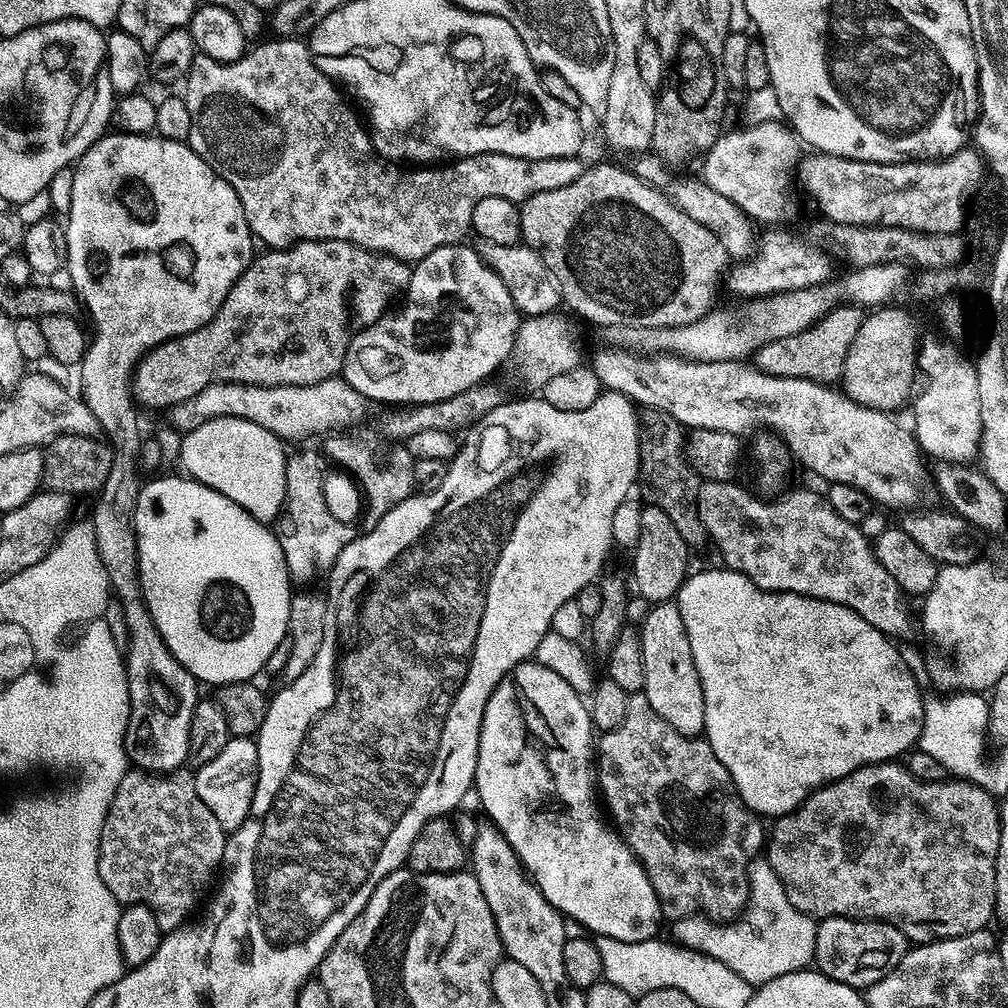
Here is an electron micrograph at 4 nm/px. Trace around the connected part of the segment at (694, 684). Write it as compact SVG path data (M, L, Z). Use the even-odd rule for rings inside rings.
M675 602L653 604L647 609L644 625L638 631L642 642L642 666L646 670L644 696L654 706L654 714L662 718L678 734L699 737L706 722L706 702L702 694L702 682L694 666L694 654L690 654L690 638L686 638L686 626Z

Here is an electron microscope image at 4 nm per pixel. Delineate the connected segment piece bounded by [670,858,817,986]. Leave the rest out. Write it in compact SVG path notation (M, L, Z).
M757 858L748 868L748 903L743 912L735 920L717 922L704 914L685 916L682 920L671 921L671 939L681 948L691 951L704 952L710 958L725 963L730 970L740 974L746 982L759 986L770 982L774 978L782 978L782 974L805 971L816 958L816 925L813 917L802 914L802 910L790 903L786 898L786 890L782 882L778 882L778 874L768 865L767 859Z

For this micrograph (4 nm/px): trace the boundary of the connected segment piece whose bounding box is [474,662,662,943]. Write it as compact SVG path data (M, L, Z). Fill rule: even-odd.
M525 662L516 668L511 668L498 682L498 686L490 694L490 698L484 707L484 717L480 727L480 741L478 742L478 762L476 763L476 778L474 792L480 795L480 804L489 821L496 825L496 829L510 842L514 854L524 865L524 871L531 876L532 881L538 886L538 890L560 911L560 915L569 921L577 920L584 929L596 936L605 935L608 938L616 938L621 942L642 942L653 939L660 928L662 913L660 903L654 894L654 886L650 886L650 878L646 878L644 867L638 863L636 856L624 843L619 831L610 827L609 821L600 817L601 805L598 803L598 792L594 787L594 729L592 727L592 714L582 701L581 693L576 692L570 686L570 682L558 678L554 670L546 670L546 666L535 662Z

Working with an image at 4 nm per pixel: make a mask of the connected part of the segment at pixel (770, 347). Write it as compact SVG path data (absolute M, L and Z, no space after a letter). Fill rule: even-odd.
M856 306L834 308L806 330L790 334L790 338L778 338L763 344L754 353L755 367L771 376L802 378L819 384L835 385L843 377L846 354L850 354L850 342L854 342L854 334L858 334L858 326L862 326L864 317L865 313Z

